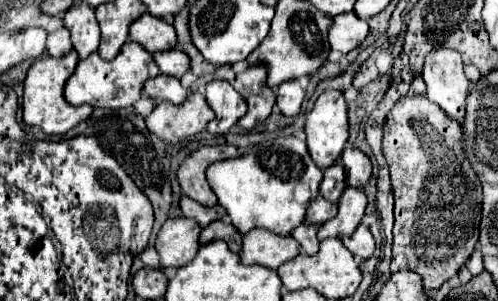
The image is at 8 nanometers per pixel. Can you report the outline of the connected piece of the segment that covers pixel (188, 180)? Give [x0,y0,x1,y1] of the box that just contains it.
[177,144,239,206]

